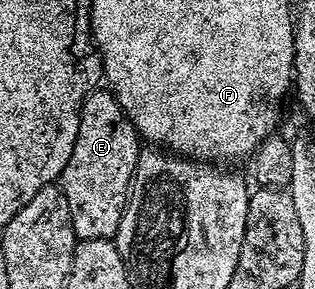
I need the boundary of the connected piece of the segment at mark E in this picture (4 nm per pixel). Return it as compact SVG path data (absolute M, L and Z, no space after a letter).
M95 87L82 104L76 147L72 147L68 167L64 167L60 178L60 188L64 199L68 199L68 211L72 215L72 227L78 241L109 241L118 234L139 152L139 135L120 103L109 89Z

